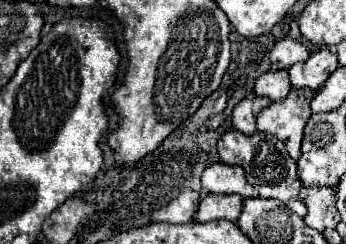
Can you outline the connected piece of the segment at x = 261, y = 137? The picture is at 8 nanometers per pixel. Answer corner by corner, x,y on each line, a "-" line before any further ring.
227,131
223,133
223,137
217,143
217,151
223,163
229,165
241,165
245,171
247,181
259,191
261,197
271,197
271,199
279,199
283,201
289,209
293,209
297,215
305,217
307,209
305,205
297,199
297,193
301,189
301,183
297,179
297,163
289,157
285,145
275,137
275,135
267,135
267,133
255,133
255,135
243,135
239,131

